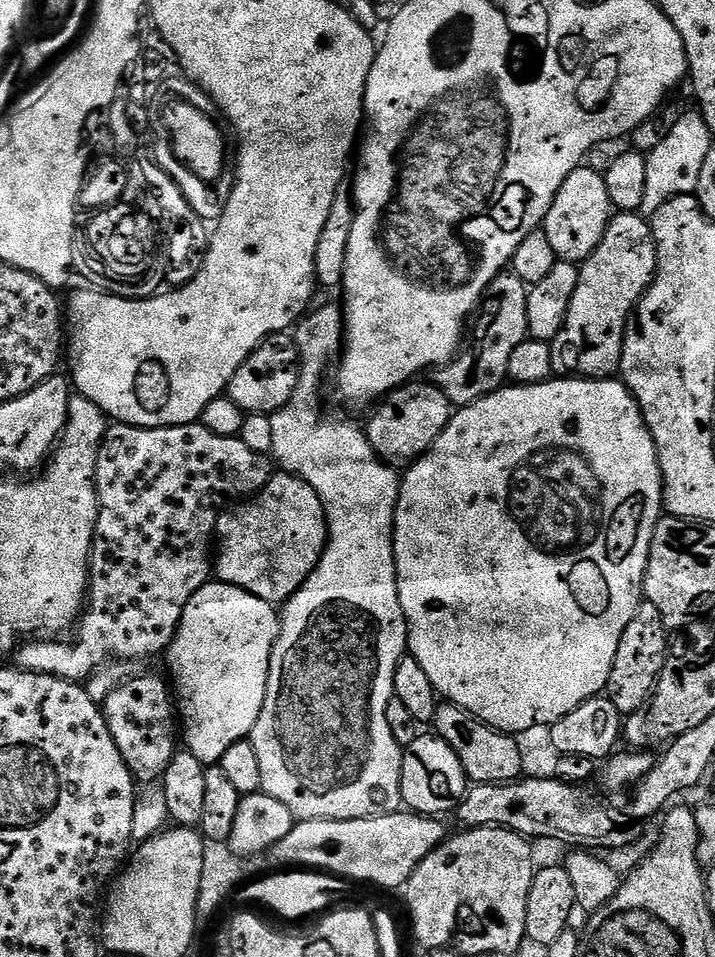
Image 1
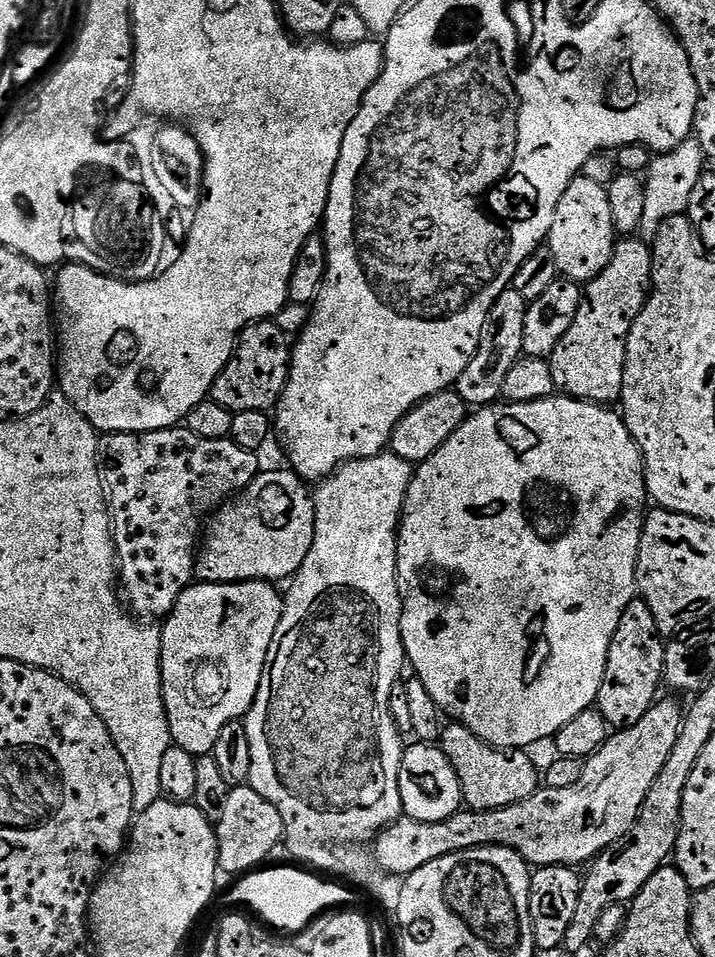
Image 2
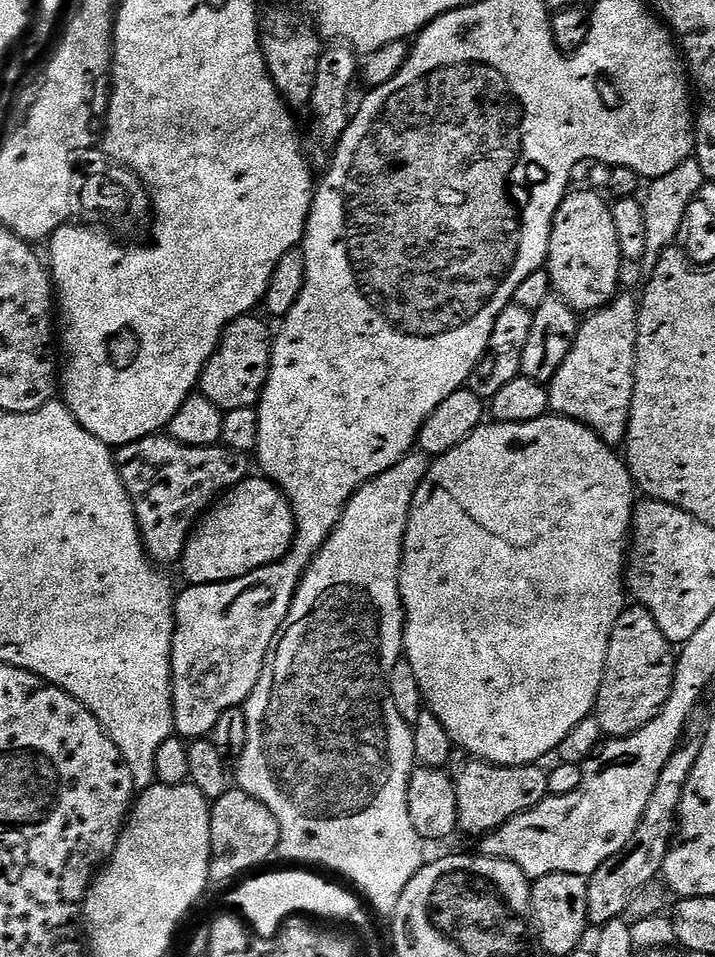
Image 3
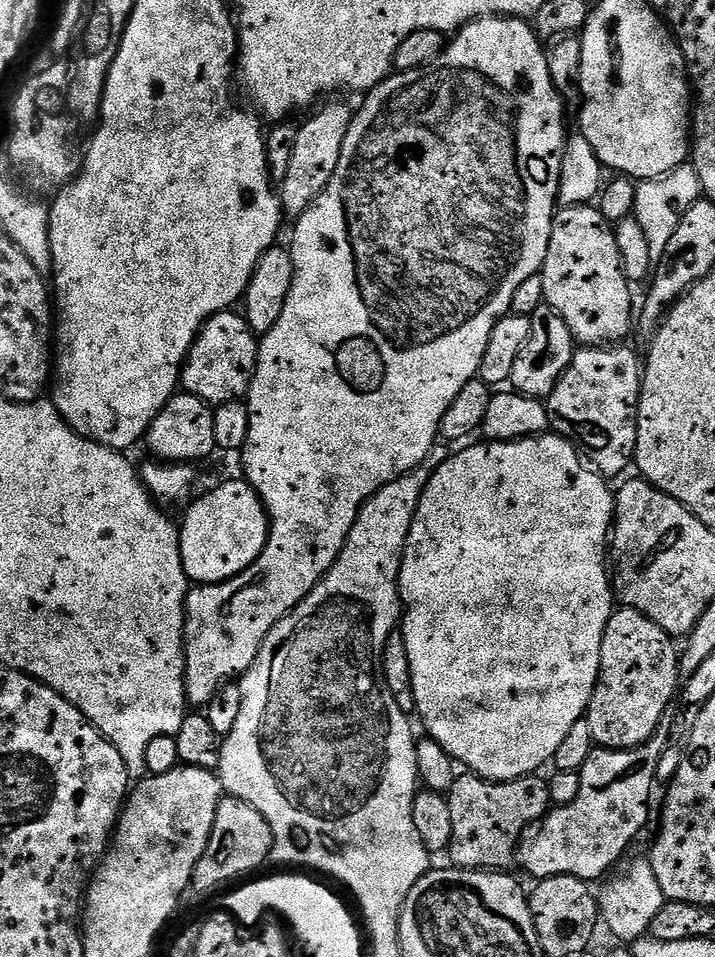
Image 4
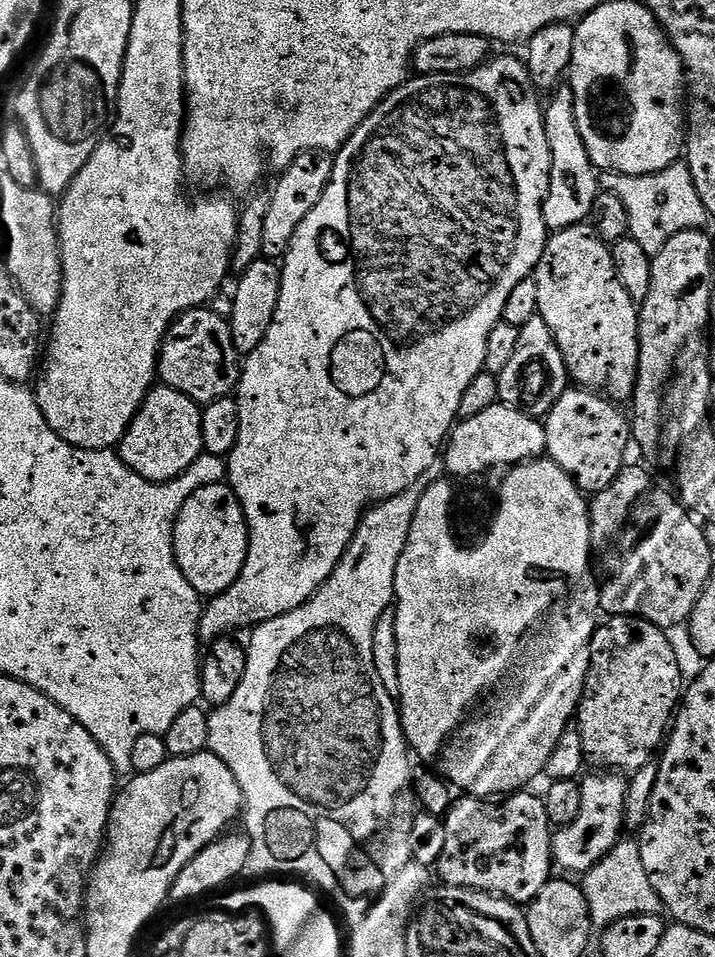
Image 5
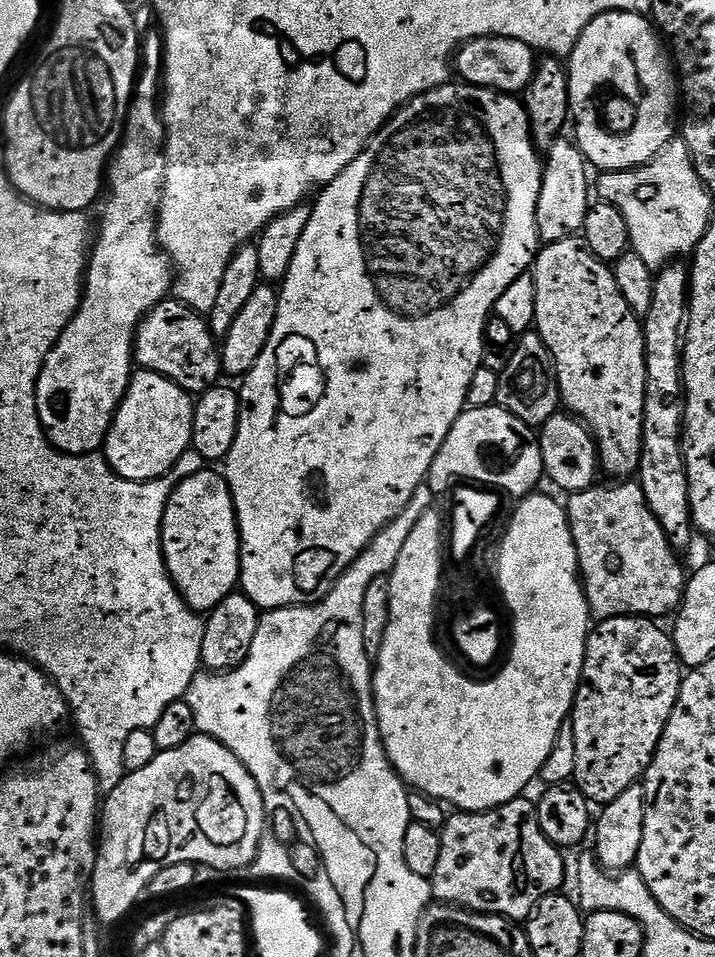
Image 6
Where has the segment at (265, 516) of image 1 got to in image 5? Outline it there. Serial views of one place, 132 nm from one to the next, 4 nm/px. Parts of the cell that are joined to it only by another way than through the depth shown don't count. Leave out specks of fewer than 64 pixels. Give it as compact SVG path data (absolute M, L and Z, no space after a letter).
M211 484L194 490L174 526L174 558L190 586L201 597L225 592L240 577L248 553L248 523L231 484Z

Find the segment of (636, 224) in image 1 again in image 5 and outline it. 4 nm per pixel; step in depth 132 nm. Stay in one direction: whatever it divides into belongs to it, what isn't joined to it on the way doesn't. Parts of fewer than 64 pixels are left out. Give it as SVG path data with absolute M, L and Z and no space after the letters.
M579 386L569 387L567 392L554 402L554 406L543 417L546 430L547 459L552 460L585 494L595 494L606 490L614 478L626 467L624 455L632 440L632 425L619 403L607 396Z

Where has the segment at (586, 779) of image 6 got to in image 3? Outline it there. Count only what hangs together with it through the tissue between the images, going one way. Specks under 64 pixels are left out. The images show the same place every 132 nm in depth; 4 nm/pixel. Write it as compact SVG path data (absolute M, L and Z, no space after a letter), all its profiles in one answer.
M625 607L612 627L604 677L596 695L594 715L605 737L629 736L654 719L670 694L675 669L673 645L658 630L658 622L644 608Z

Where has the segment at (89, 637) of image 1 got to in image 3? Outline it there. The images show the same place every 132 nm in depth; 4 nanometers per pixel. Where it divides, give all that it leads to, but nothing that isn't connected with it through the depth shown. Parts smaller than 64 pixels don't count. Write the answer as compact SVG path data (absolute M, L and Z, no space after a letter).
M167 434L147 436L138 442L119 445L115 449L114 459L118 474L122 478L122 486L126 486L126 494L130 494L130 502L134 506L144 550L148 553L148 559L160 566L172 564L175 560L177 563L183 557L188 537L192 535L192 530L200 517L209 511L224 493L250 476L249 457L245 453L235 452L223 446L211 448L186 446Z

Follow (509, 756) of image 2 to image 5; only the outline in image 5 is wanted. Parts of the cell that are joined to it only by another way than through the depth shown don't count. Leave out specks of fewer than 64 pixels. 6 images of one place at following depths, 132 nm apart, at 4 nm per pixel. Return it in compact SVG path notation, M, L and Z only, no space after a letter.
M521 790L505 795L499 802L479 796L461 795L453 803L448 815L443 817L446 826L446 846L438 871L445 885L450 888L474 888L477 892L491 892L513 904L527 906L554 876L552 859L553 825L548 822L546 806L532 790Z

